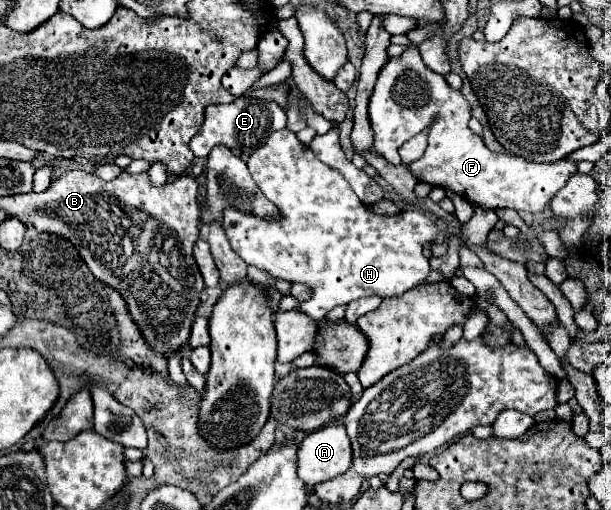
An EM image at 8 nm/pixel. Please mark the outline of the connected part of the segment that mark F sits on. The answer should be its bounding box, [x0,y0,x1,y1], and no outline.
[368,45,576,213]

